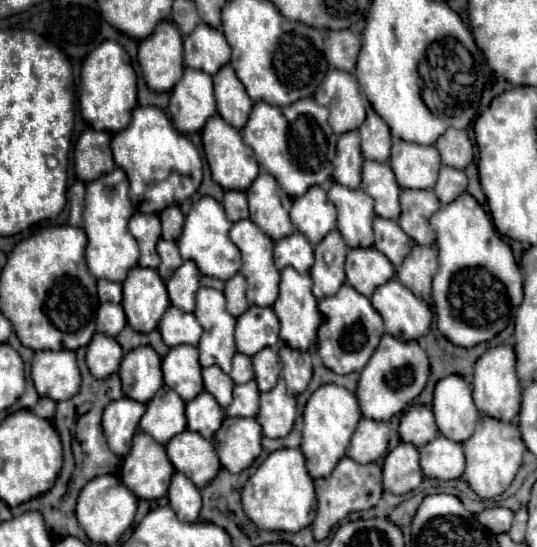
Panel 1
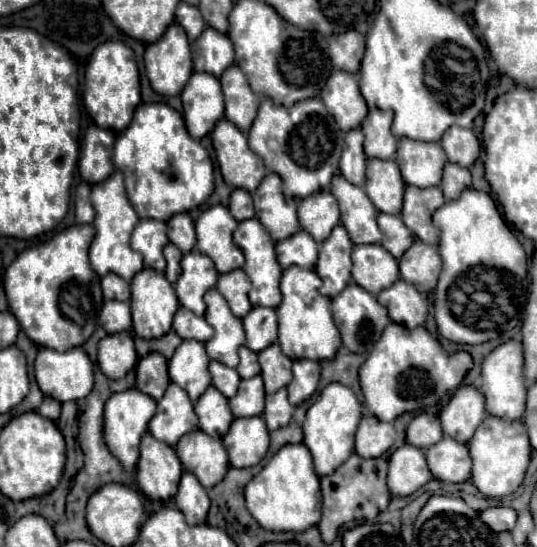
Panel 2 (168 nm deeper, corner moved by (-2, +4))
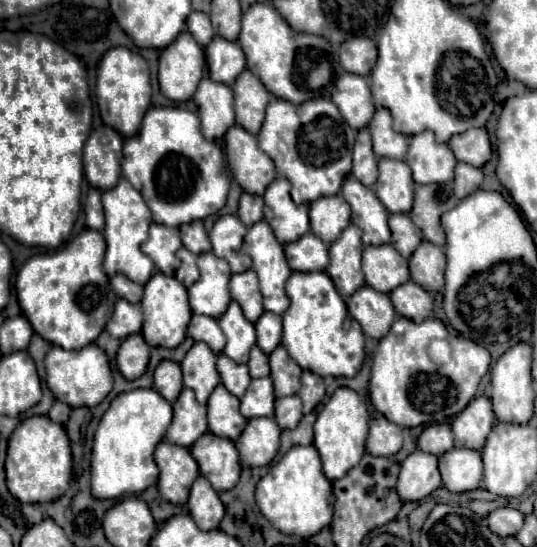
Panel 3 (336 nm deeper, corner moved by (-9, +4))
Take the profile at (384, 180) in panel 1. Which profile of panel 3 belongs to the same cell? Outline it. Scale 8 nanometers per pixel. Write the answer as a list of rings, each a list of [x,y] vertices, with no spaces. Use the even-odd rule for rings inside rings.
[[[380,159],[378,161],[378,181],[374,193],[384,203],[390,213],[408,213],[412,209],[414,181],[408,165],[398,159]]]

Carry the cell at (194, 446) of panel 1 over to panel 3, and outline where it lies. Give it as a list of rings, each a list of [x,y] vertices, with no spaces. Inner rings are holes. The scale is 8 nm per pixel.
[[[204,433],[200,441],[190,447],[192,457],[200,465],[200,473],[212,483],[216,491],[232,489],[240,479],[240,461],[232,441]]]

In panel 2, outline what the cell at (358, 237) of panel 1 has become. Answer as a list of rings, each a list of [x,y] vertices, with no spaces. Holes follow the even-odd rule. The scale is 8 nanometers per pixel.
[[[335,175],[331,185],[333,197],[337,197],[341,205],[341,221],[355,245],[361,243],[379,243],[381,231],[377,227],[377,209],[369,201],[363,187],[357,187],[345,177]]]

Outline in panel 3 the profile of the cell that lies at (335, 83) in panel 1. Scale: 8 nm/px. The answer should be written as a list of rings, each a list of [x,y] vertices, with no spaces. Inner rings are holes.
[[[342,73],[336,79],[336,87],[332,91],[332,101],[338,105],[344,121],[352,125],[352,129],[362,129],[374,115],[374,103],[370,95],[368,81],[354,73]]]

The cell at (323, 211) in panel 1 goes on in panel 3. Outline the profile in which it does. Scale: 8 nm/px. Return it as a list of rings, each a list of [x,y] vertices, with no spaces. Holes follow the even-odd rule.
[[[340,195],[320,197],[310,203],[310,229],[326,245],[336,241],[344,227],[350,223],[350,205]]]

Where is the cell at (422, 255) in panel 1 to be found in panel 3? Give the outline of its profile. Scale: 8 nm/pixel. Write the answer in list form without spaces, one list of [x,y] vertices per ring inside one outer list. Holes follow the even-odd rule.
[[[422,241],[416,253],[412,253],[410,261],[410,277],[420,287],[428,289],[430,293],[438,293],[444,289],[444,269],[446,269],[446,257],[444,251],[430,241]]]

